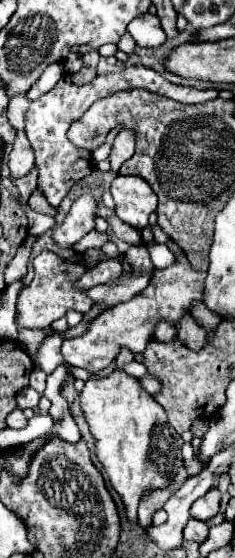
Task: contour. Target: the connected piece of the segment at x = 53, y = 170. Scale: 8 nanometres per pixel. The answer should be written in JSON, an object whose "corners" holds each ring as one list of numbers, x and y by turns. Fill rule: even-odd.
{"corners":[[130,65,124,67,122,71,110,71,104,75,98,75,92,83,76,87,70,77,62,77,60,79,60,89,52,89,48,93,44,93,40,99,36,99,33,106,30,105,25,115,25,133,35,152,35,164,40,169,40,177,38,177,38,187,42,189,44,197,48,199,48,203,52,207,58,207,60,201,70,193,70,189,82,181,84,177,90,177,94,173,94,165,92,165,92,151,76,147,68,137,68,129,74,121,78,121,92,103,96,103,98,99,110,97,118,91,128,91,128,89,148,89,152,93,170,97,174,101,180,103,204,103,210,99,218,97,216,89,206,89,206,91,198,91,194,87,182,87,182,85,174,85,168,83,162,75,158,75,154,69,144,67,144,65]]}

